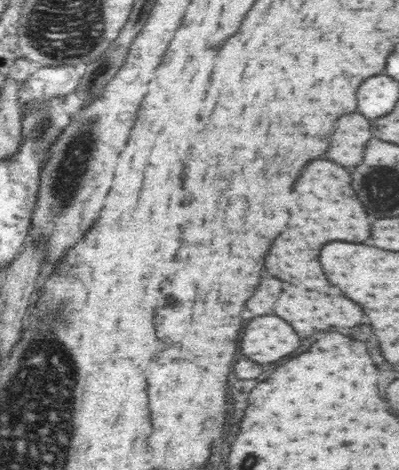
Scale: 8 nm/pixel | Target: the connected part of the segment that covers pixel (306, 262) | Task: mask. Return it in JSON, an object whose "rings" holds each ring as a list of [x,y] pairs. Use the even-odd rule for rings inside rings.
{"rings":[[[313,160],[299,176],[291,195],[294,196],[291,196],[293,204],[289,206],[291,218],[287,230],[273,242],[265,268],[279,280],[303,284],[307,290],[327,294],[333,286],[319,264],[319,248],[333,240],[353,240],[365,244],[365,238],[371,236],[369,216],[351,186],[351,176],[339,164],[329,160]]]}

